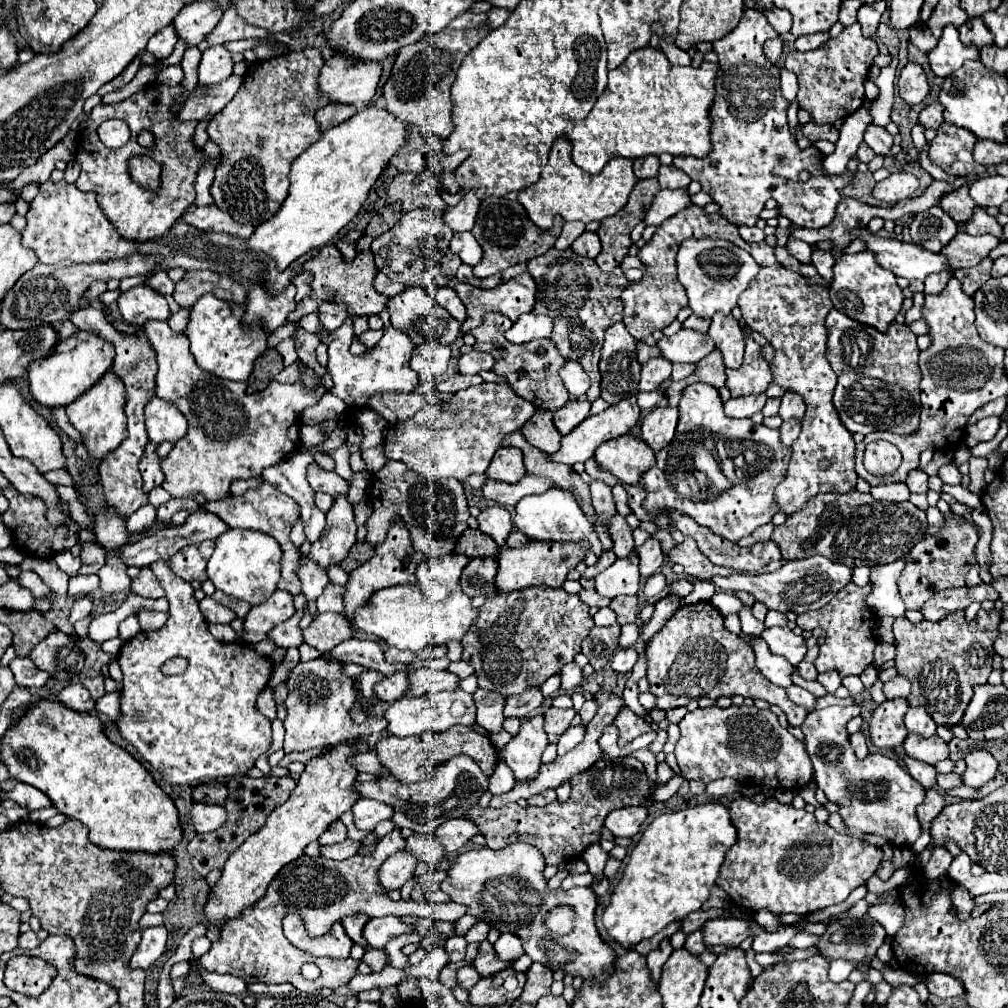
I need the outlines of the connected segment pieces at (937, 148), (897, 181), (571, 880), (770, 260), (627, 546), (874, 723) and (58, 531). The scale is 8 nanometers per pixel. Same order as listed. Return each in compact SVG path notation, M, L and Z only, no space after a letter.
M941 124L937 128L937 136L931 142L929 156L933 164L943 168L947 174L953 176L967 176L967 174L983 174L985 166L979 166L973 160L973 146L977 138L975 134L955 126L955 124Z
M897 172L897 174L891 174L887 180L877 182L877 186L873 188L873 196L881 202L897 204L903 198L911 198L917 188L919 188L919 182L913 174Z
M587 872L587 874L567 874L567 878L563 880L561 888L563 890L569 890L573 886L591 886L593 882L593 876Z
M739 240L739 242L741 242L739 246L741 246L743 250L747 250L747 252L757 260L759 266L781 268L781 264L777 262L777 258L775 258L775 254L773 254L773 248L767 246L765 242L759 242L759 244L747 244L747 242L743 242L743 240Z
M617 514L617 518L611 520L611 536L613 536L613 552L617 558L625 558L633 552L633 536L631 536L631 528L629 524L625 522L623 516Z
M893 698L885 700L881 706L873 710L869 732L871 742L877 748L899 748L907 736L907 728L903 724L903 716L907 712L909 704L905 698Z
M1 490L3 496L7 496L9 500L9 508L7 512L3 514L3 524L13 532L11 538L13 538L13 548L27 554L27 556L35 556L35 558L51 558L59 552L67 552L71 550L75 544L77 544L77 534L81 530L81 526L71 518L71 510L69 510L69 504L67 502L59 502L59 508L61 512L65 514L65 522L63 526L53 526L49 520L47 520L47 506L41 498L35 498L35 496L27 496L27 494L19 494L17 490L7 494L7 490Z

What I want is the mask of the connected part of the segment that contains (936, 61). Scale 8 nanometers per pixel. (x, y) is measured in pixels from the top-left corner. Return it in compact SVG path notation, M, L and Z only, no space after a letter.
M947 26L943 30L943 36L939 38L937 48L931 50L927 56L929 56L931 70L937 76L947 78L955 70L959 70L963 66L963 62L977 60L979 58L979 50L973 44L963 44L959 40L957 28L955 26Z

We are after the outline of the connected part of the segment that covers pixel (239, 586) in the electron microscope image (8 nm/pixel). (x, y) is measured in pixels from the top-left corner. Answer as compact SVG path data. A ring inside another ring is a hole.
M229 528L215 540L213 556L207 562L207 574L217 590L235 598L243 598L255 606L265 602L275 592L281 574L281 554L283 552L275 538L257 530Z

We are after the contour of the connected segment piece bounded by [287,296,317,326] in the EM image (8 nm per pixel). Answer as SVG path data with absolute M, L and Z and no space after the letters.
M303 298L297 306L295 306L295 310L287 316L287 322L291 322L291 324L297 324L299 326L299 322L301 322L301 318L305 318L307 314L315 314L317 312L317 302L313 300L313 298Z

